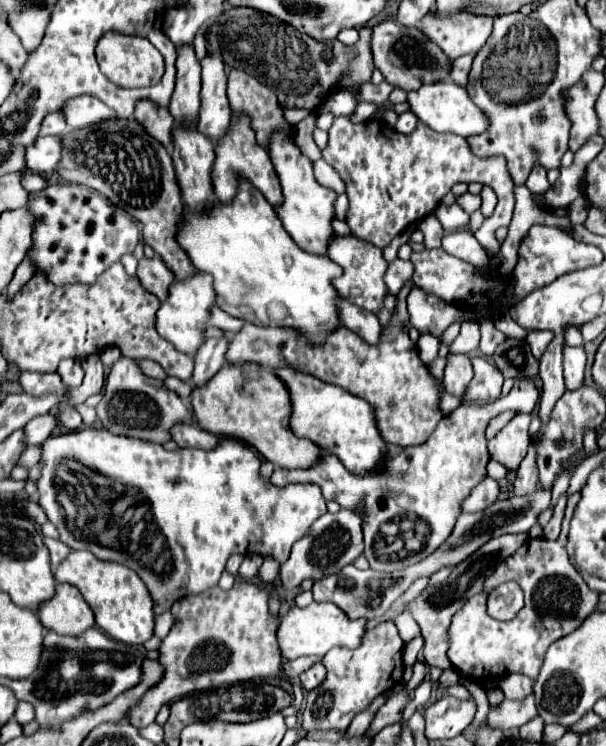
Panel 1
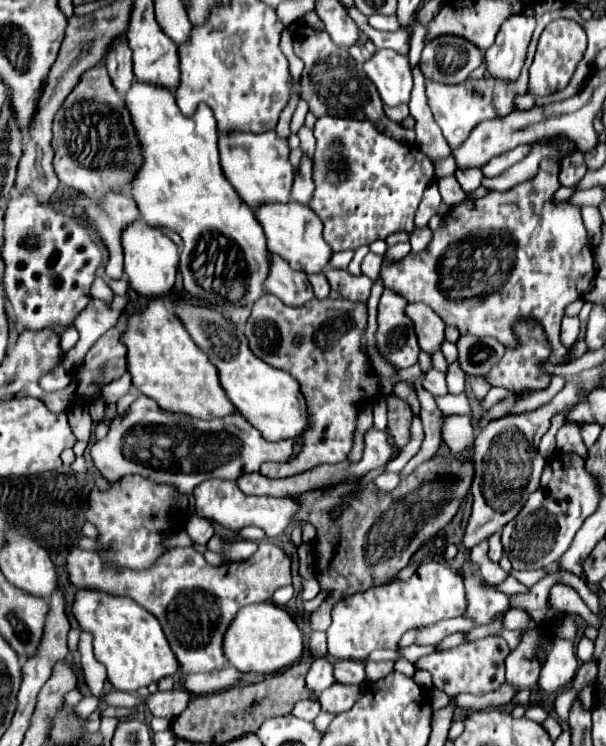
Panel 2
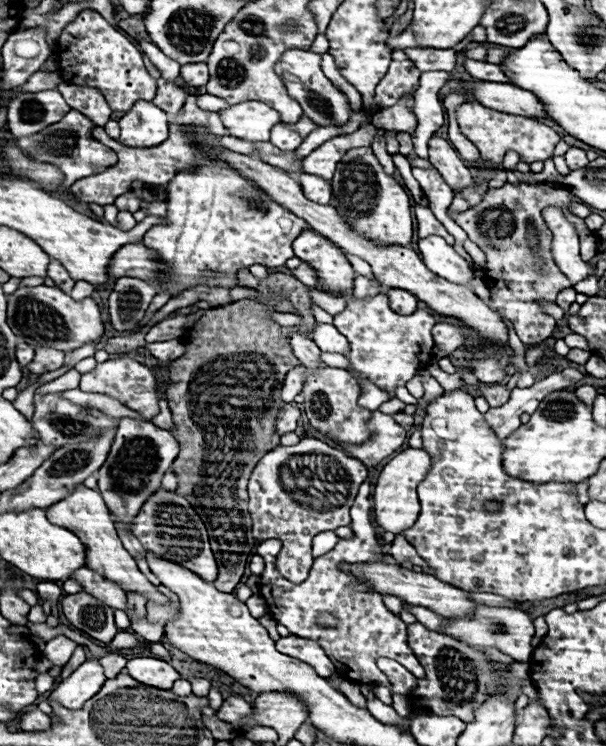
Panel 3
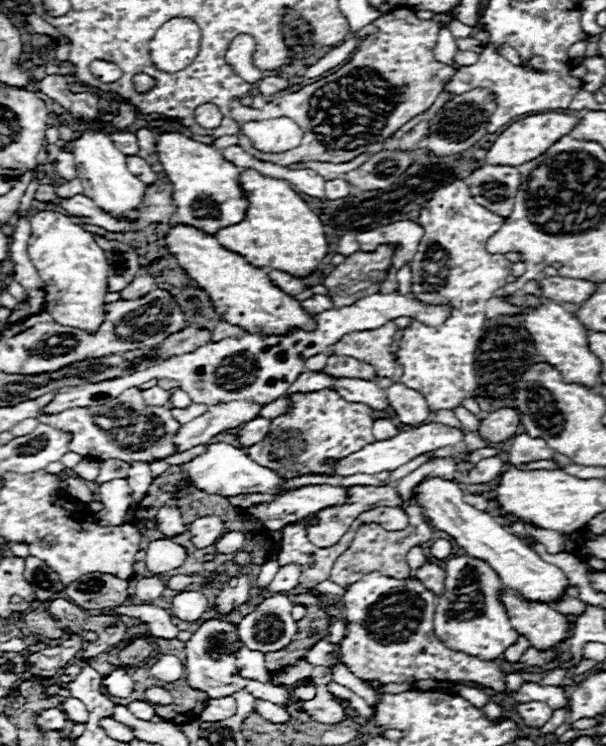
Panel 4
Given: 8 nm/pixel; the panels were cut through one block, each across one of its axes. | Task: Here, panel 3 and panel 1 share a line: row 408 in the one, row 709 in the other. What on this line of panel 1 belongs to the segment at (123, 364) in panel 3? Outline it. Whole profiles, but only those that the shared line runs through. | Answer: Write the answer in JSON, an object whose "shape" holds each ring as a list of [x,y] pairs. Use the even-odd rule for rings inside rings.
{"shape":[[[240,578],[228,592],[216,586],[204,594],[176,602],[174,618],[176,626],[170,628],[160,646],[164,678],[128,712],[126,720],[132,726],[144,728],[152,724],[164,702],[174,702],[210,686],[238,684],[252,678],[284,678],[280,670],[280,648],[276,646],[278,620],[268,612],[268,594],[262,586]]]}

